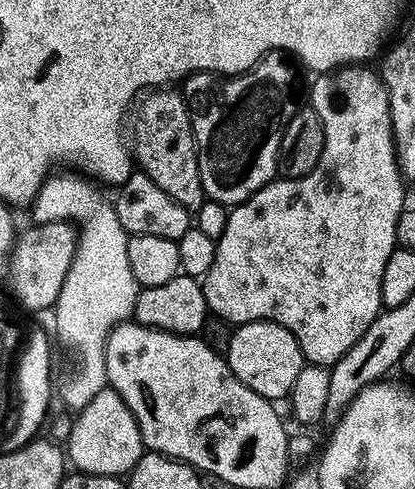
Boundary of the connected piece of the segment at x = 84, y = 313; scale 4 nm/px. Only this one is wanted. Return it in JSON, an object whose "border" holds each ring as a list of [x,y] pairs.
{"border":[[[101,203],[93,207],[85,215],[85,220],[79,223],[77,237],[77,252],[71,261],[71,269],[67,269],[67,277],[63,281],[63,289],[55,304],[57,311],[57,335],[77,354],[77,372],[65,383],[65,403],[74,409],[87,406],[88,402],[100,390],[107,387],[105,378],[105,346],[109,335],[120,323],[126,322],[132,316],[133,306],[139,290],[135,281],[135,273],[131,273],[131,264],[127,261],[127,245],[129,232],[119,225],[116,206]]]}

